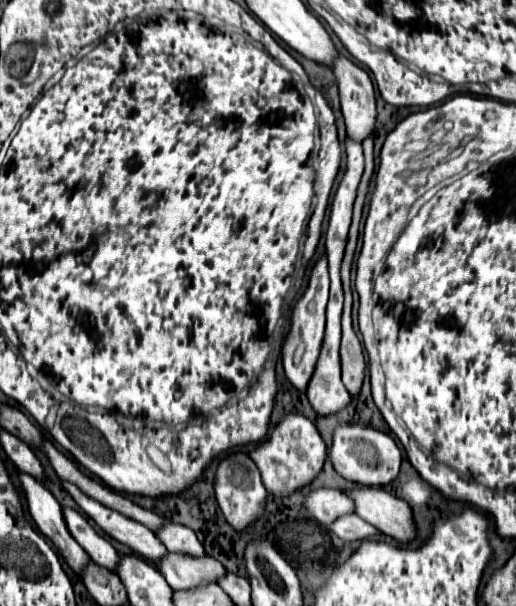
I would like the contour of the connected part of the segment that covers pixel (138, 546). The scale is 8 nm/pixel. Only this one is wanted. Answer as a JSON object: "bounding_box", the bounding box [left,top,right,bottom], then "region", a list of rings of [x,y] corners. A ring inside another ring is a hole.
{"bounding_box":[61,481,163,563],"region":[[[61,481],[61,485],[67,489],[67,493],[75,499],[75,503],[113,539],[117,539],[123,545],[129,545],[137,555],[141,555],[143,559],[147,559],[149,563],[153,563],[155,559],[159,559],[159,555],[163,555],[163,543],[159,543],[159,539],[155,539],[155,533],[133,521],[127,519],[125,515],[121,515],[119,511],[113,511],[105,505],[101,505],[99,501],[91,499],[89,495],[85,495],[77,485],[69,483],[69,481]]]}

